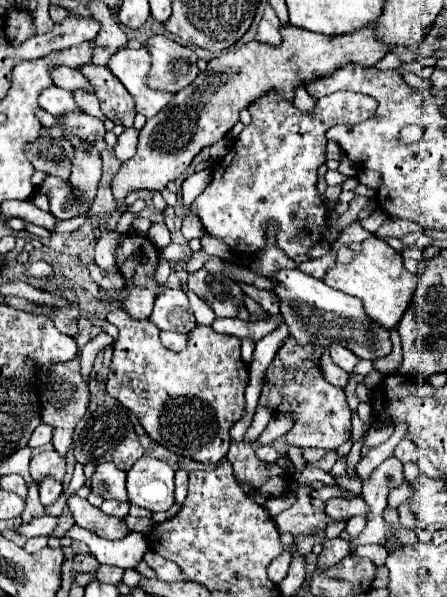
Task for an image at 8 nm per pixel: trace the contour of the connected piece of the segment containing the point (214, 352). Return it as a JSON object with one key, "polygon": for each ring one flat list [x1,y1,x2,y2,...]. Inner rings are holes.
{"polygon":[[113,308,107,320,119,328,113,360,107,376,107,392,129,408,147,430,147,434,179,456,217,464,229,450,229,430,245,414,243,390,249,382,249,368,241,362,241,340,217,334,211,326,195,326,189,332,189,344,183,352,167,350,159,340,159,330,151,320,131,320,121,308]]}

